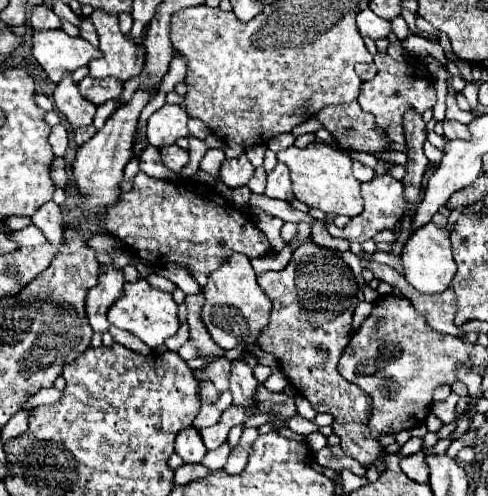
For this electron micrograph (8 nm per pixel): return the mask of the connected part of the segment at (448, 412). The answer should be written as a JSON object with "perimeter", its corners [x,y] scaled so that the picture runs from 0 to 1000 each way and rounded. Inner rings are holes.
{"perimeter":[[[926,790],[910,810],[893,810],[893,815],[885,819],[885,831],[889,831],[910,855],[918,855],[918,851],[926,851],[926,847],[934,843],[934,810],[939,810],[939,798]]]}

